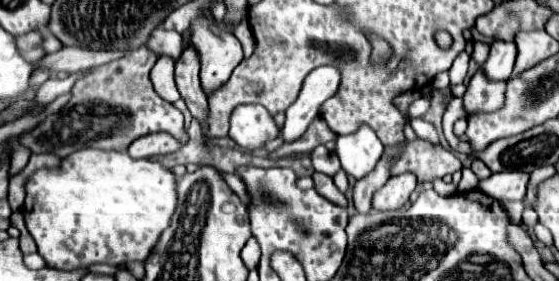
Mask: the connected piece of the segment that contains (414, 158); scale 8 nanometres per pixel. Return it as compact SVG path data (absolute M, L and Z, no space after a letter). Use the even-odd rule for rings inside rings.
M419 139L415 143L407 143L407 149L393 165L393 175L411 171L419 181L433 181L435 177L445 177L459 169L461 161L453 153Z

